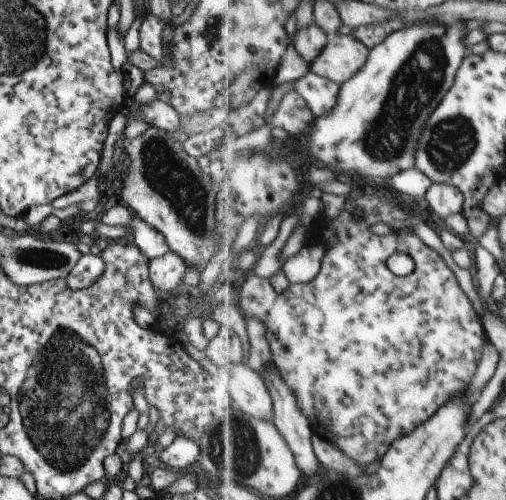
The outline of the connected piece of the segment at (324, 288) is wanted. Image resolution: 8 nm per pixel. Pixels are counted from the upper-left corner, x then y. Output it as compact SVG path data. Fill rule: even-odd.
M388 196L347 197L344 212L338 218L330 218L330 216L326 215L323 223L328 223L328 227L336 228L339 234L338 244L334 248L330 248L330 252L328 251L324 259L322 272L314 282L310 284L291 283L289 288L280 294L274 288L272 280L268 277L261 277L254 272L239 279L236 288L231 292L231 296L241 307L247 318L256 316L256 318L266 322L268 340L272 344L277 367L281 375L288 381L288 386L292 388L292 392L296 395L300 410L311 420L315 435L326 437L328 440L340 444L340 448L344 448L344 452L348 452L348 456L352 456L360 466L368 468L370 464L374 464L378 460L382 461L398 439L411 435L418 426L427 423L440 408L444 408L456 396L469 392L472 381L479 371L480 363L483 362L489 334L483 319L475 312L472 300L468 298L464 288L462 288L462 284L458 282L458 274L448 266L448 262L444 260L444 256L440 256L438 250L430 248L420 236L416 235L416 230L412 229L412 226L414 226L412 225L412 217L400 206L392 204ZM358 210L361 211L362 220L358 220L358 216L356 216ZM380 222L390 225L392 233L381 236L372 233L370 227ZM398 252L405 252L414 258L417 264L414 274L398 276L388 268L388 260Z

